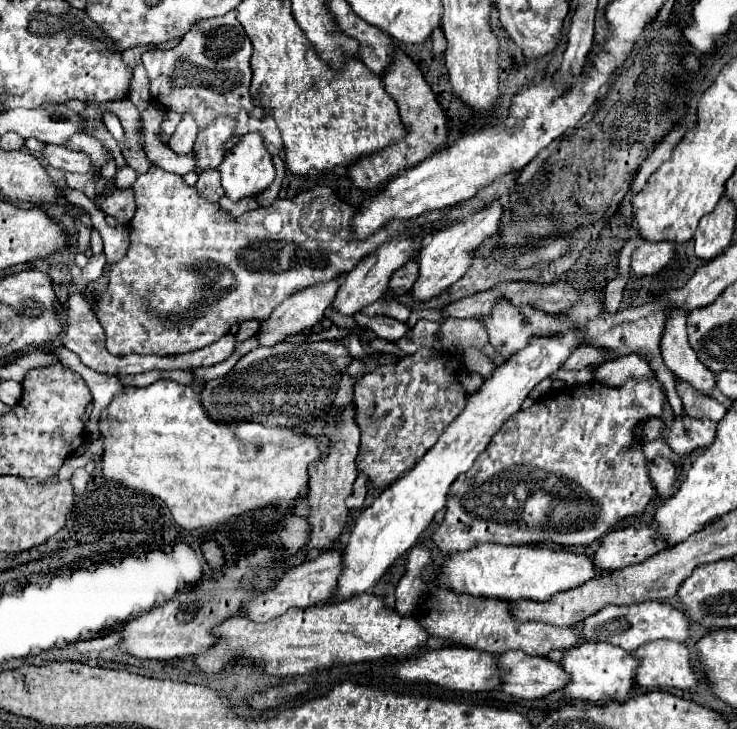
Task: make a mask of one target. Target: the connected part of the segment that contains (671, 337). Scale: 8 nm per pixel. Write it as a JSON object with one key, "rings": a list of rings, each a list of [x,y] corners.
{"rings":[[[671,305],[667,309],[667,323],[661,337],[661,357],[675,377],[687,381],[695,391],[709,397],[715,389],[715,373],[711,373],[687,343],[685,311]]]}

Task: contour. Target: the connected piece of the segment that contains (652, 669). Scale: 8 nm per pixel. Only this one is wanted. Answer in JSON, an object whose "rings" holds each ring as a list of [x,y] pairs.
{"rings":[[[659,639],[637,647],[633,655],[641,661],[637,669],[637,685],[649,691],[671,691],[671,689],[685,691],[685,689],[695,689],[699,685],[699,673],[693,671],[693,659],[685,643]]]}

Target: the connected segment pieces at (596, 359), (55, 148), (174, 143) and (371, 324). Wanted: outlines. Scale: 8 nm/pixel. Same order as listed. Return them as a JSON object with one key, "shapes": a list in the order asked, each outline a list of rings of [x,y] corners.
{"shapes":[[[[581,345],[563,365],[563,369],[583,369],[587,365],[599,365],[607,359],[607,349],[593,347],[593,345]]],[[[47,145],[43,149],[43,159],[61,171],[73,171],[73,173],[91,173],[89,157],[81,151],[71,151],[67,147],[59,145]]],[[[185,113],[183,115],[183,121],[177,125],[175,133],[171,135],[171,149],[179,155],[187,155],[191,153],[193,149],[193,143],[195,143],[195,137],[197,137],[197,123],[193,123],[193,115]]],[[[357,313],[357,315],[353,315],[353,318],[360,326],[371,329],[377,337],[383,337],[383,339],[389,339],[389,341],[397,341],[409,331],[409,327],[405,323],[391,319],[391,317],[383,317],[383,315],[367,317],[363,313]]]]}

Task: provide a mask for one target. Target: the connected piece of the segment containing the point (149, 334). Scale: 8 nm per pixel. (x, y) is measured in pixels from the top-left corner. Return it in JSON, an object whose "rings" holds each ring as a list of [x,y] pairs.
{"rings":[[[155,165],[149,167],[147,173],[139,175],[139,179],[135,181],[133,185],[133,191],[135,191],[135,199],[137,199],[137,213],[135,217],[131,219],[131,245],[129,245],[129,251],[127,255],[117,261],[109,273],[109,285],[107,285],[107,291],[105,295],[101,297],[99,305],[97,305],[97,319],[101,323],[101,327],[105,329],[105,335],[107,335],[107,349],[115,355],[131,355],[131,353],[137,353],[137,355],[181,355],[181,353],[191,353],[195,349],[201,349],[205,345],[211,345],[213,341],[221,339],[233,325],[241,325],[243,321],[249,321],[249,319],[259,319],[259,321],[265,321],[265,317],[269,317],[269,313],[273,313],[273,309],[277,305],[281,305],[287,297],[291,297],[295,291],[303,289],[303,287],[309,287],[313,283],[319,283],[319,281],[329,281],[337,275],[343,275],[343,273],[349,273],[363,257],[367,257],[369,253],[373,253],[377,247],[381,247],[385,241],[389,241],[389,237],[397,237],[397,235],[403,235],[403,231],[407,229],[409,221],[411,219],[405,219],[405,221],[387,221],[387,225],[383,229],[379,229],[377,233],[369,235],[365,241],[361,239],[353,239],[353,233],[351,233],[351,219],[353,215],[357,215],[357,211],[343,203],[331,187],[327,185],[317,185],[309,191],[303,191],[299,195],[295,195],[293,199],[277,199],[271,207],[259,207],[255,211],[247,211],[245,215],[241,215],[239,219],[223,213],[219,209],[217,203],[209,203],[205,201],[203,197],[197,195],[197,189],[195,187],[187,187],[183,183],[183,179],[175,173],[167,173]]]}

